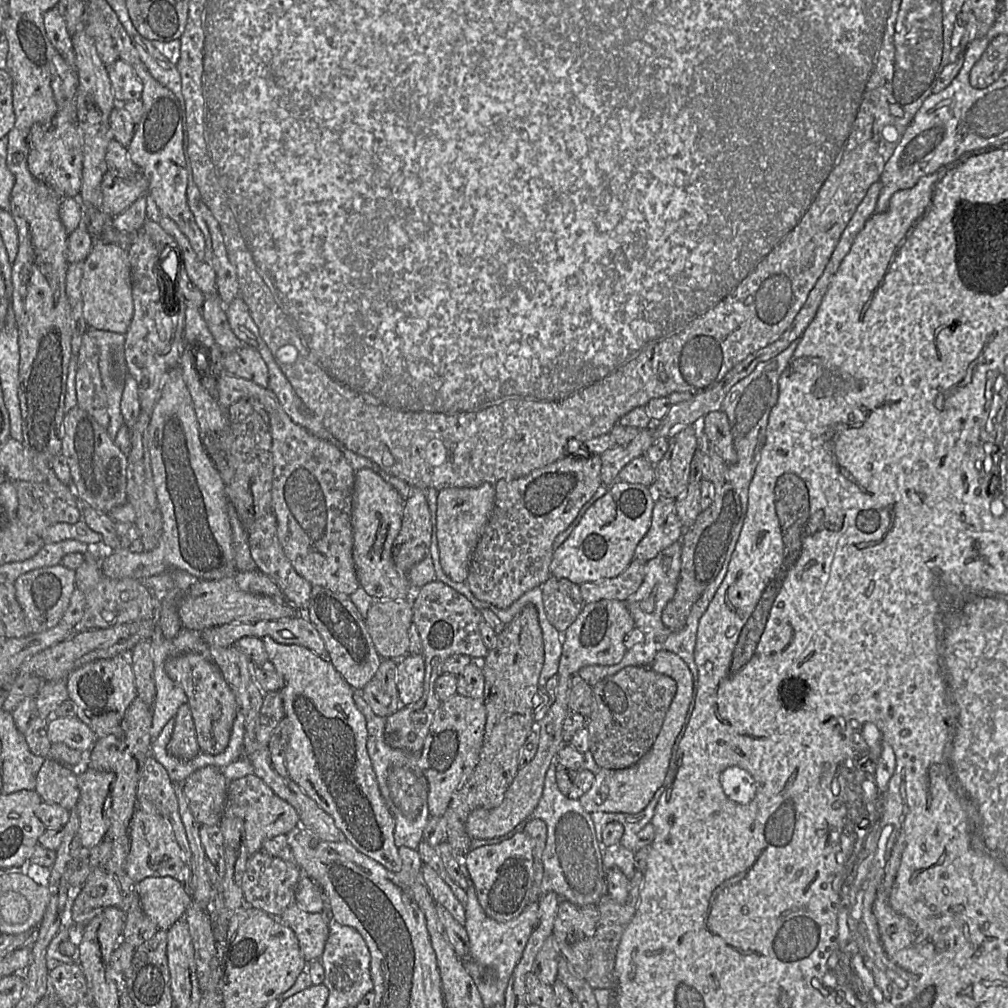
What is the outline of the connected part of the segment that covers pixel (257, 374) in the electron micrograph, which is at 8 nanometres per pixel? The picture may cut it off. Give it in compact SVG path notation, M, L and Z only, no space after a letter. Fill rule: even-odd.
M245 345L225 354L223 367L227 374L250 380L265 389L268 387L268 367L261 354L254 347Z

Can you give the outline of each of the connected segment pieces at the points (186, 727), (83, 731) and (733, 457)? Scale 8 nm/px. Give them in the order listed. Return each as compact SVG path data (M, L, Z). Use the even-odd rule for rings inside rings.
M188 702L183 704L177 711L174 731L167 746L167 752L183 761L192 760L201 752Z
M77 717L50 718L47 735L52 744L63 743L83 753L97 741L95 733Z
M722 411L707 414L702 419L703 432L714 451L728 464L737 461L737 453L733 445L731 427L727 415Z

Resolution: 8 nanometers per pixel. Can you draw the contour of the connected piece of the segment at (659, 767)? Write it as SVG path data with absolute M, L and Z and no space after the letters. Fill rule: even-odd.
M668 650L659 651L650 668L660 674L669 676L677 684L676 694L666 712L661 730L651 749L634 765L624 769L600 769L595 776L592 787L578 800L588 812L638 813L653 799L655 793L663 786L669 768L675 743L686 728L694 707L695 682L690 668L676 654Z

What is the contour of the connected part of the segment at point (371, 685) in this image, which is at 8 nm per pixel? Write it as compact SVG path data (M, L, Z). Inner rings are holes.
M382 659L377 673L362 690L363 698L378 716L388 717L404 707L397 688L397 666L402 660ZM383 694L388 694L392 699L387 706L380 701Z

